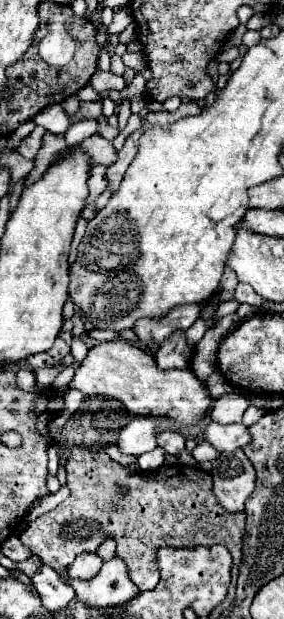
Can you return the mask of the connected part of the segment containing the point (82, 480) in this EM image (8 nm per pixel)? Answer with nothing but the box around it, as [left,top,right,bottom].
[19,448,245,590]

